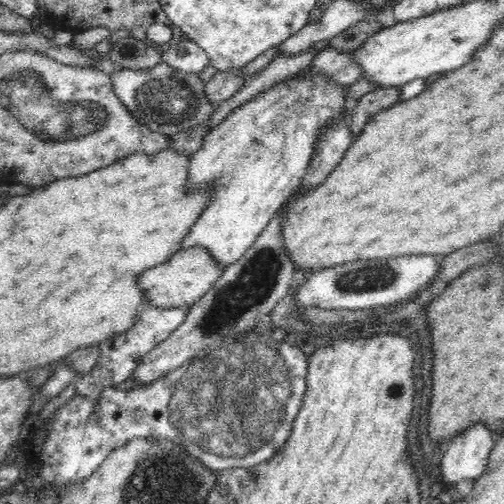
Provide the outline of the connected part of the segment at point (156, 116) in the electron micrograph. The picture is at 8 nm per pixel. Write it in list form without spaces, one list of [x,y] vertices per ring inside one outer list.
[[[163,60],[150,70],[120,69],[110,75],[118,100],[140,124],[154,132],[169,136],[201,125],[218,106],[206,98],[205,84],[200,80],[200,72],[179,73]]]

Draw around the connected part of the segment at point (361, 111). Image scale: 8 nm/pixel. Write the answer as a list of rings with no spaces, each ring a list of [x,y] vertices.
[[[396,86],[390,88],[378,88],[375,91],[363,94],[353,105],[352,124],[350,130],[352,131],[352,138],[355,139],[361,130],[366,126],[367,122],[381,110],[390,108],[393,104],[400,101],[401,89]]]

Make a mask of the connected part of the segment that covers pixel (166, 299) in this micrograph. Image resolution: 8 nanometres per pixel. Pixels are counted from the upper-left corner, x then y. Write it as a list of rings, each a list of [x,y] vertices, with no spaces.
[[[192,246],[176,251],[166,262],[142,271],[137,278],[139,289],[147,296],[147,304],[158,308],[189,308],[222,276],[226,268],[216,262],[209,250]]]

